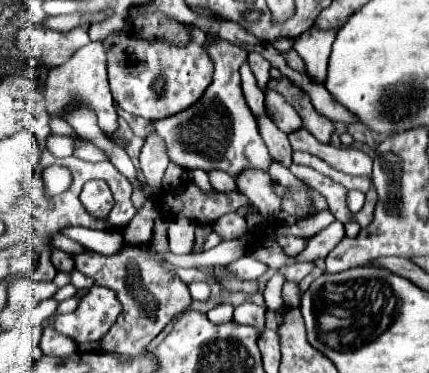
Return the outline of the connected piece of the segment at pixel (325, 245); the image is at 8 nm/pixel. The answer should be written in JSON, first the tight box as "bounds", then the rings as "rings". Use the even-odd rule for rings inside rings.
{"bounds":[295,220,345,262],"rings":[[[335,220],[331,226],[327,226],[325,230],[321,230],[315,238],[311,238],[311,242],[307,244],[307,248],[297,256],[295,262],[305,262],[305,260],[315,260],[317,256],[327,256],[327,252],[333,250],[335,244],[337,244],[343,236],[345,236],[343,224]]]}

